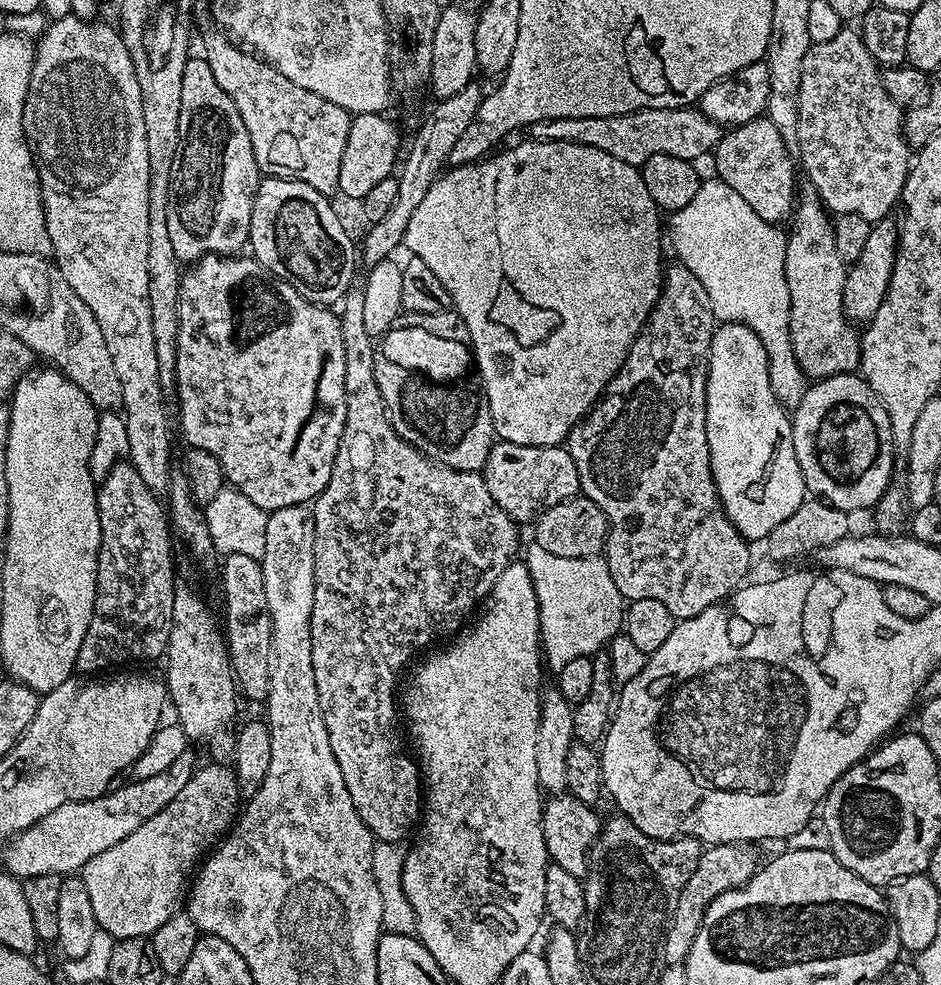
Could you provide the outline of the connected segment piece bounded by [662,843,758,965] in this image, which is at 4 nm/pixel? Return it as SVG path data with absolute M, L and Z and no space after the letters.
M747 843L713 844L705 847L700 853L700 861L690 874L690 882L682 886L682 894L678 894L678 902L674 905L668 928L664 931L664 964L683 964L690 954L690 946L694 946L694 934L698 934L698 926L702 926L702 918L706 914L706 906L718 898L718 894L726 894L726 890L741 888L756 872L758 861Z

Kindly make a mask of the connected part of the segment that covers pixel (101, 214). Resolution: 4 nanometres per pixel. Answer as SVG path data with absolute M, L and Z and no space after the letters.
M65 14L61 20L53 19L49 23L48 29L35 41L36 57L34 58L34 66L30 74L30 86L28 87L28 97L24 107L24 137L32 155L32 161L36 163L36 173L38 174L40 193L44 203L46 230L50 234L50 242L52 243L51 259L56 261L58 270L62 270L62 278L66 278L66 282L70 282L70 290L74 290L74 294L78 294L78 298L82 298L82 302L86 302L86 306L90 306L90 314L94 314L94 318L98 318L98 326L102 330L102 338L106 338L106 350L110 350L110 358L114 361L114 370L118 374L118 382L122 382L122 415L126 422L127 459L138 470L138 474L142 477L142 482L146 482L146 486L150 486L152 492L164 494L167 493L168 483L174 471L174 465L172 465L172 432L174 436L174 430L173 427L171 430L168 426L168 412L164 409L165 393L161 389L160 379L158 378L158 354L154 354L154 326L150 326L150 274L146 274L146 254L150 254L150 157L146 151L146 122L142 122L142 90L138 90L138 74L134 74L134 62L130 62L130 50L126 50L126 42L120 37L119 31L113 25L111 28L108 24L96 23L92 20L83 20L77 16Z

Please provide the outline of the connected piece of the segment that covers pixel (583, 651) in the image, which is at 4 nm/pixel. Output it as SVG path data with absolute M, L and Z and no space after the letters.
M532 542L526 563L540 607L542 656L553 673L574 658L595 656L615 639L625 623L626 601L614 586L603 558L558 558L558 554L550 554Z

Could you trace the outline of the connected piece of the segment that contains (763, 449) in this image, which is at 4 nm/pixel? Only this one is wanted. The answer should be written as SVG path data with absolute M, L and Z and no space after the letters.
M721 323L715 334L712 335L710 358L708 359L708 381L706 382L706 436L710 446L710 458L712 459L712 477L716 483L724 513L728 515L730 522L740 531L740 535L745 540L749 542L755 542L755 540L767 541L769 534L774 530L774 526L786 522L786 518L790 518L790 514L794 514L794 510L798 510L798 506L806 498L806 489L802 478L802 470L798 466L798 458L794 454L791 415L786 411L784 405L778 402L778 398L770 386L766 346L762 344L762 338L758 338L758 334L754 334L754 330L750 330L750 326Z

